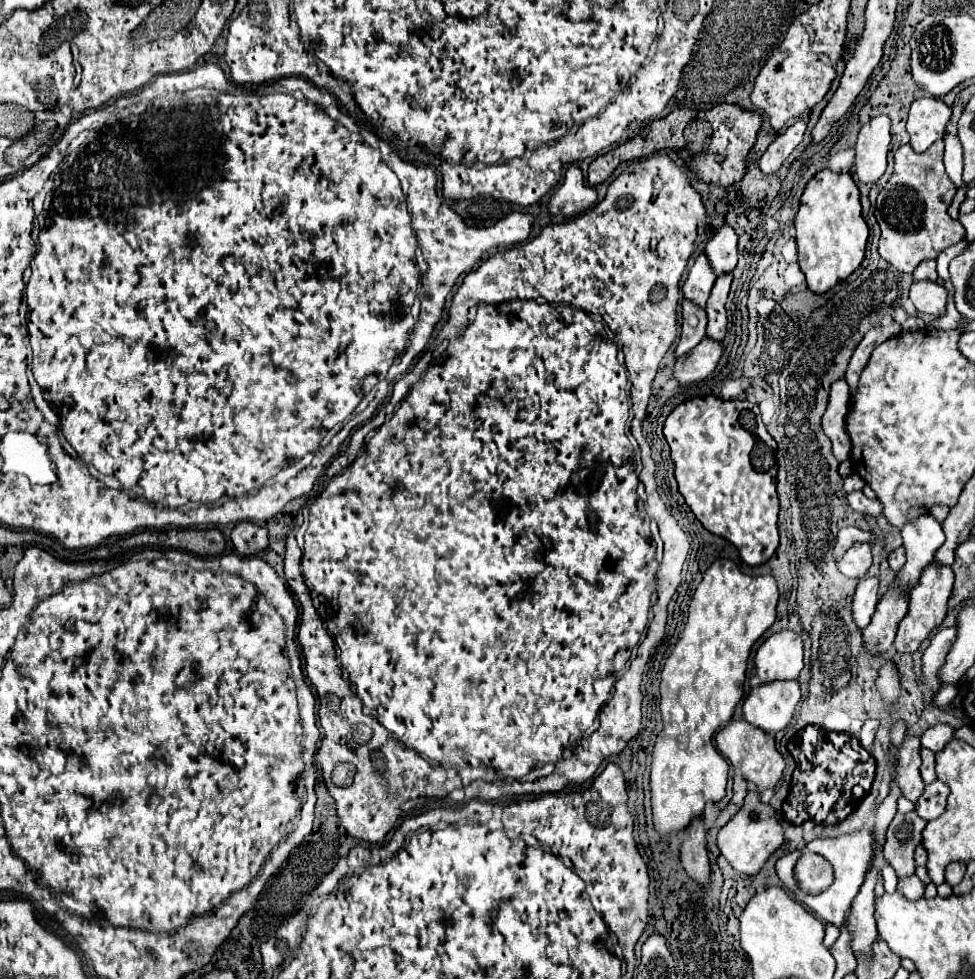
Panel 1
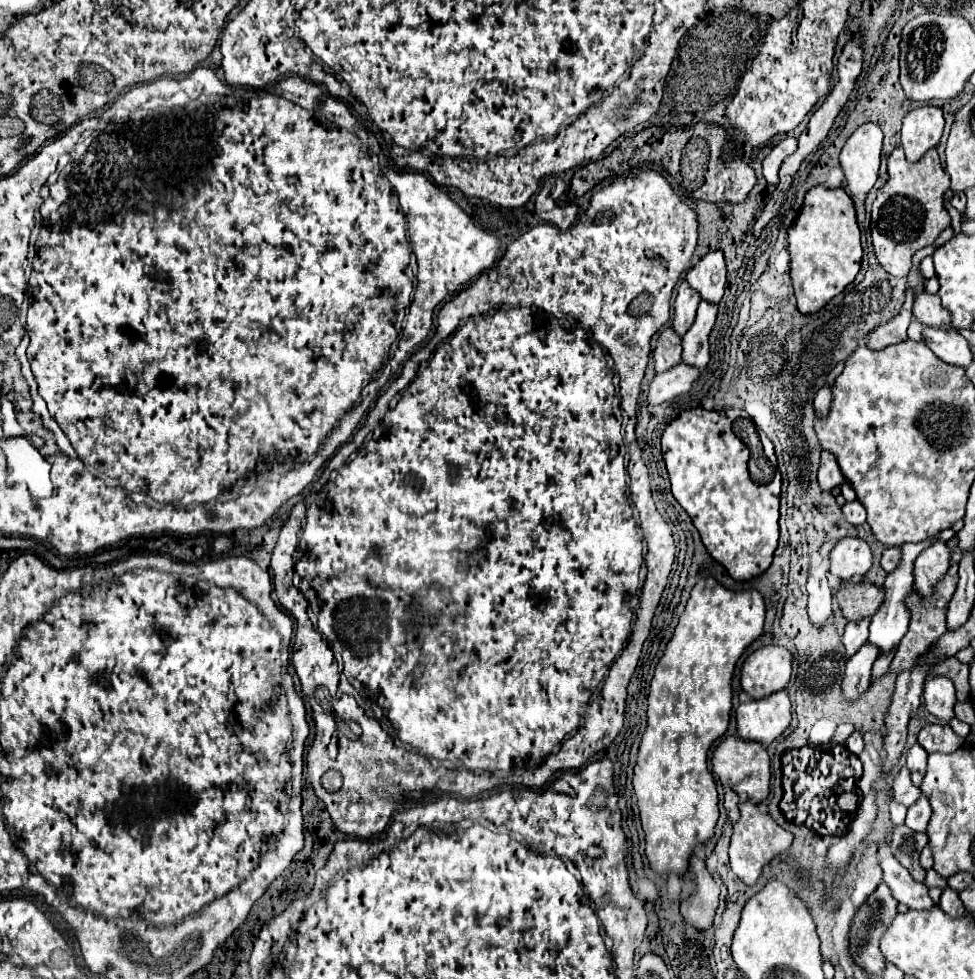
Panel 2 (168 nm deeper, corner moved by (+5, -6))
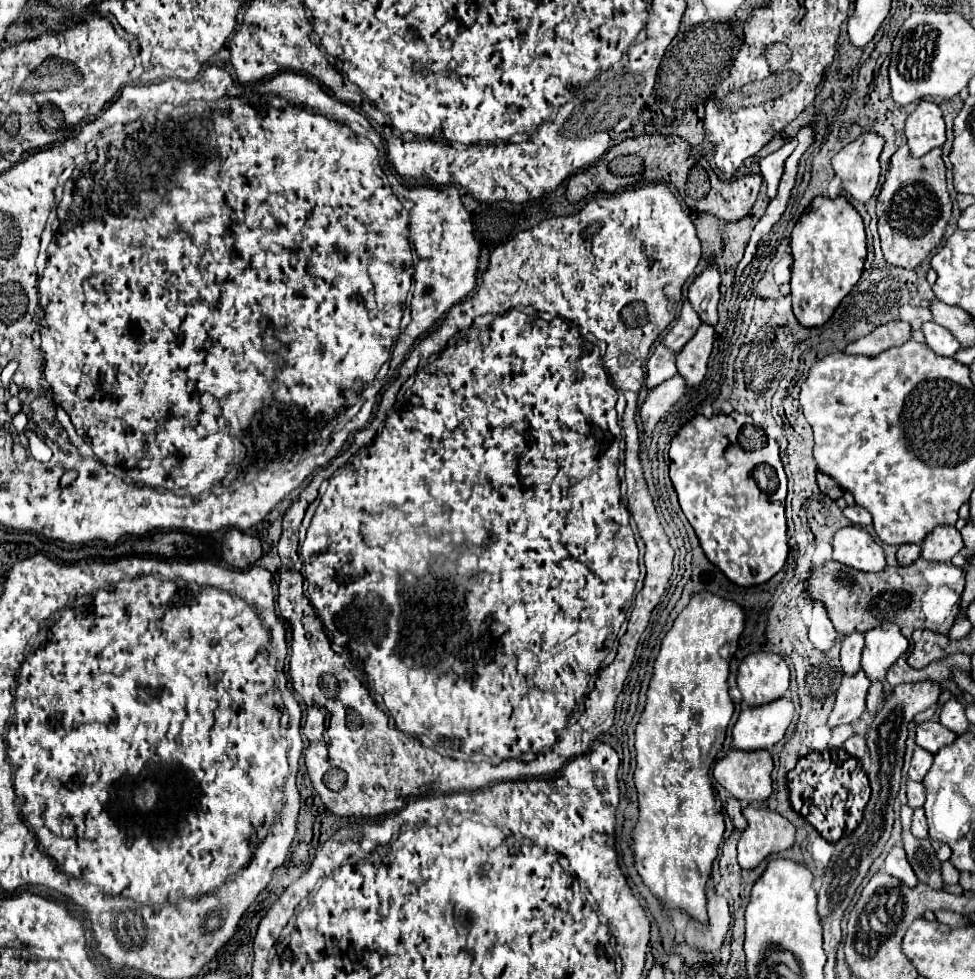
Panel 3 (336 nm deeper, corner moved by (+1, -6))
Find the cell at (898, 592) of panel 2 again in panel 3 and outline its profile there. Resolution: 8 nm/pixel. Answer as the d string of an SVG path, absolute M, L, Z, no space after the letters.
M882 624L878 630L866 632L866 646L862 652L862 670L870 682L886 682L890 666L908 648L908 640L898 626Z

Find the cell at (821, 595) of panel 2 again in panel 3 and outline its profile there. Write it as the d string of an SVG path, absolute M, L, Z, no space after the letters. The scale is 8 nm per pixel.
M818 602L816 608L812 610L812 624L810 624L810 630L808 630L808 636L810 636L810 642L820 650L820 652L828 652L838 634L830 622L830 618L826 618L826 608Z

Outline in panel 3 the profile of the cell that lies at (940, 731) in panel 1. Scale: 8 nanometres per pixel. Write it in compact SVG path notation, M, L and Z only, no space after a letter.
M926 720L916 728L916 744L932 754L936 754L942 746L948 746L950 742L954 742L956 734L946 730L940 722L932 722Z

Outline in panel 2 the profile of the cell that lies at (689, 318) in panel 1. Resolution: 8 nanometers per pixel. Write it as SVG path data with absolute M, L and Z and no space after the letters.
M666 328L654 348L654 364L656 372L666 372L672 366L676 366L682 360L682 338L676 334L676 330Z

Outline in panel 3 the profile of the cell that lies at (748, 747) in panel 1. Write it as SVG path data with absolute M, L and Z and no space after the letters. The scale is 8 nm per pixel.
M730 750L716 762L712 774L736 800L764 802L772 794L772 756L766 750Z

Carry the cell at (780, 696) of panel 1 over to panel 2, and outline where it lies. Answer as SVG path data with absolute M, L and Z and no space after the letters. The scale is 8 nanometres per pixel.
M786 690L740 704L736 710L738 736L760 744L774 742L790 726L790 698Z

